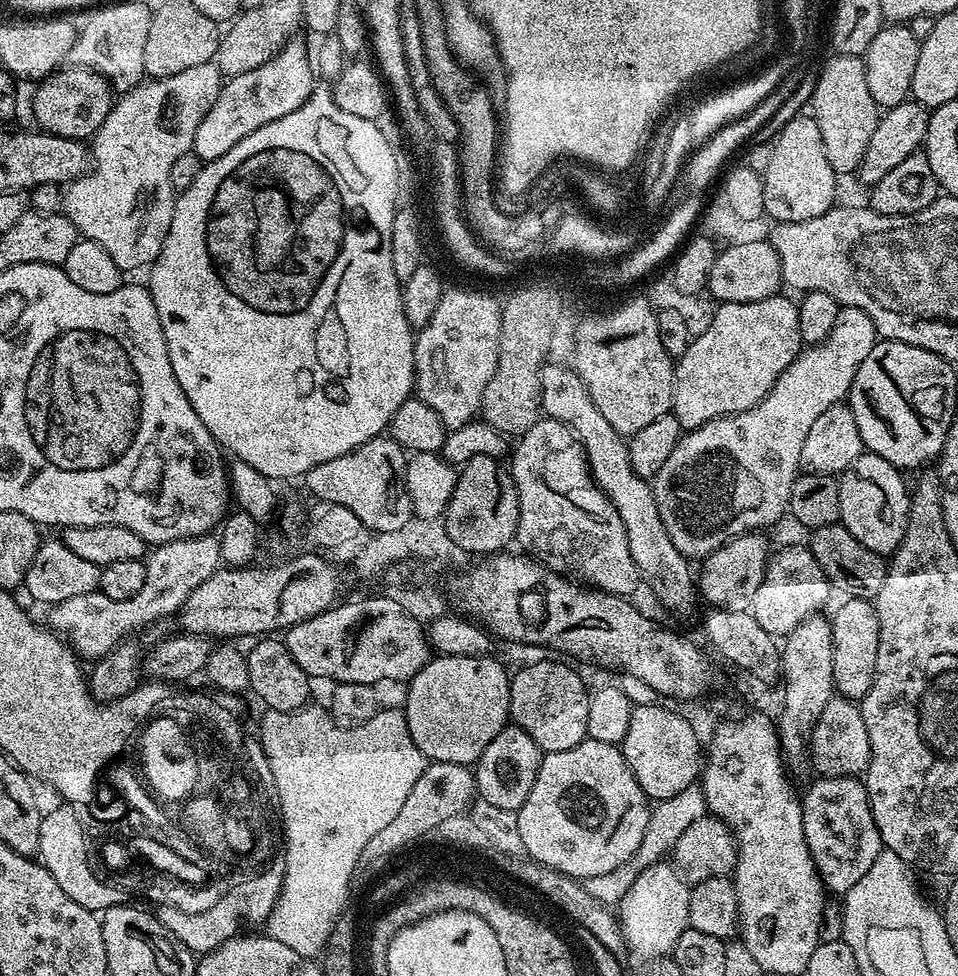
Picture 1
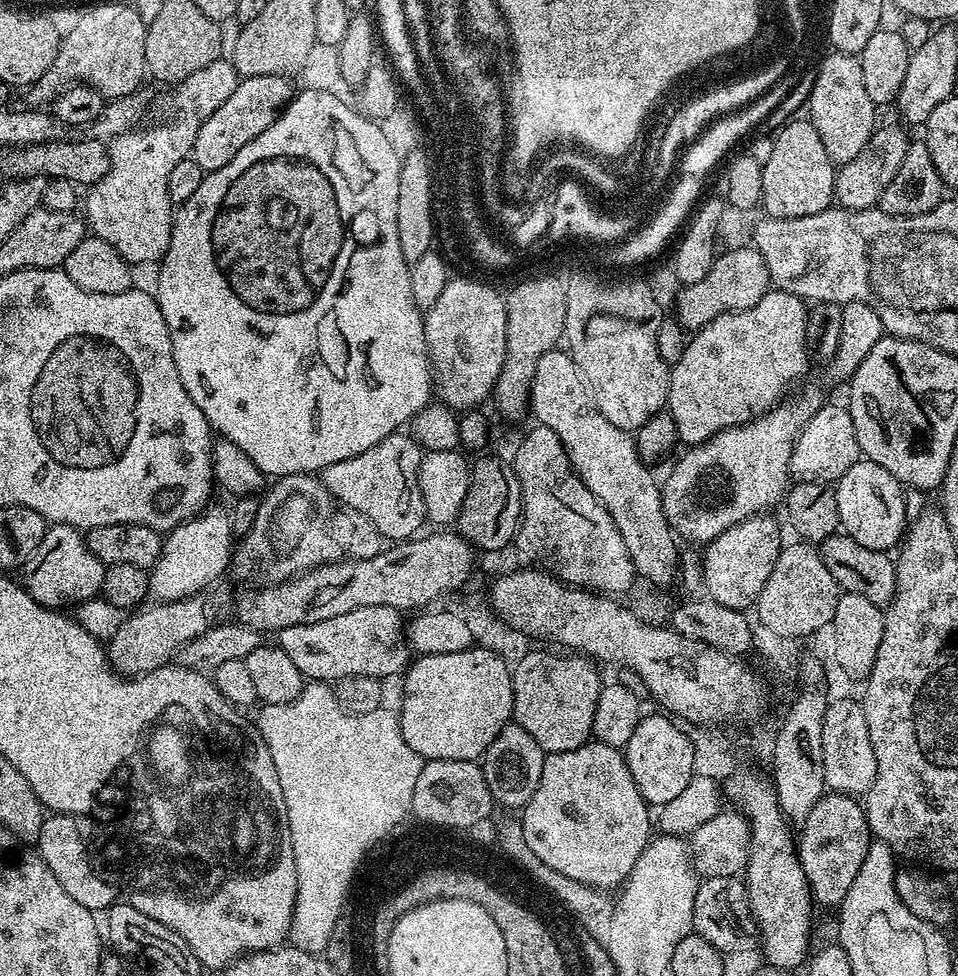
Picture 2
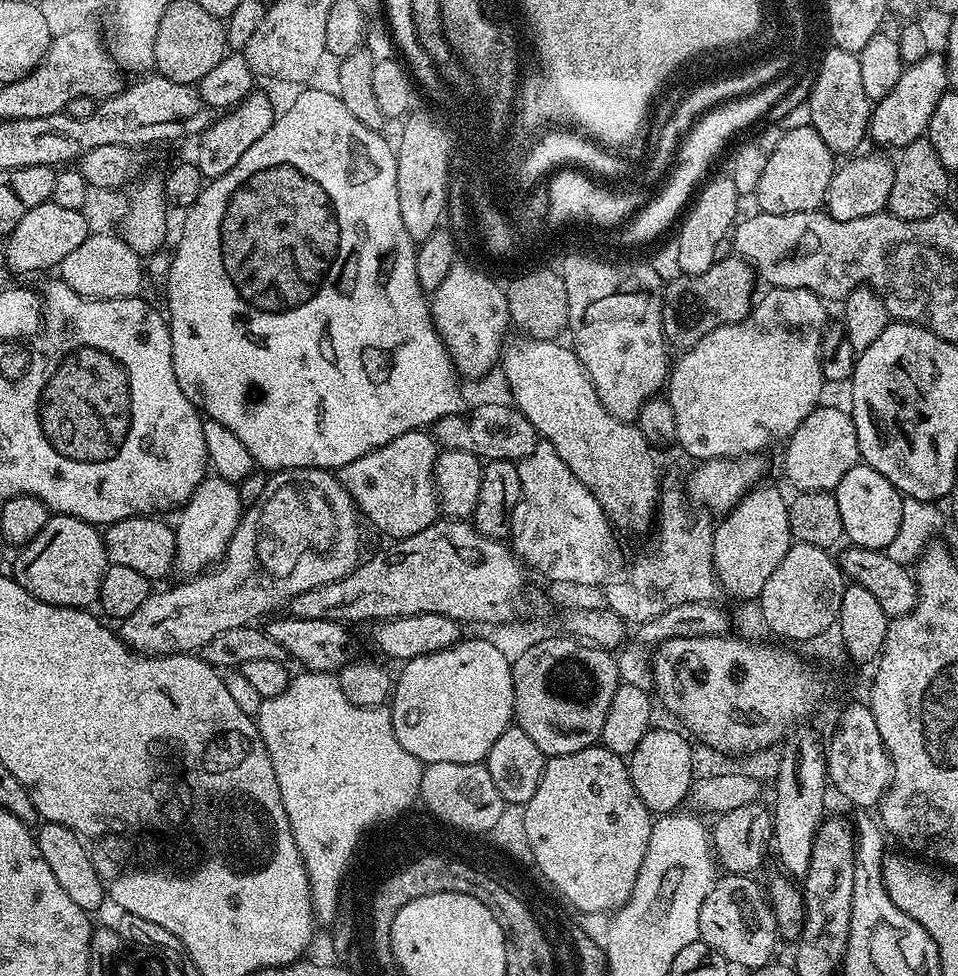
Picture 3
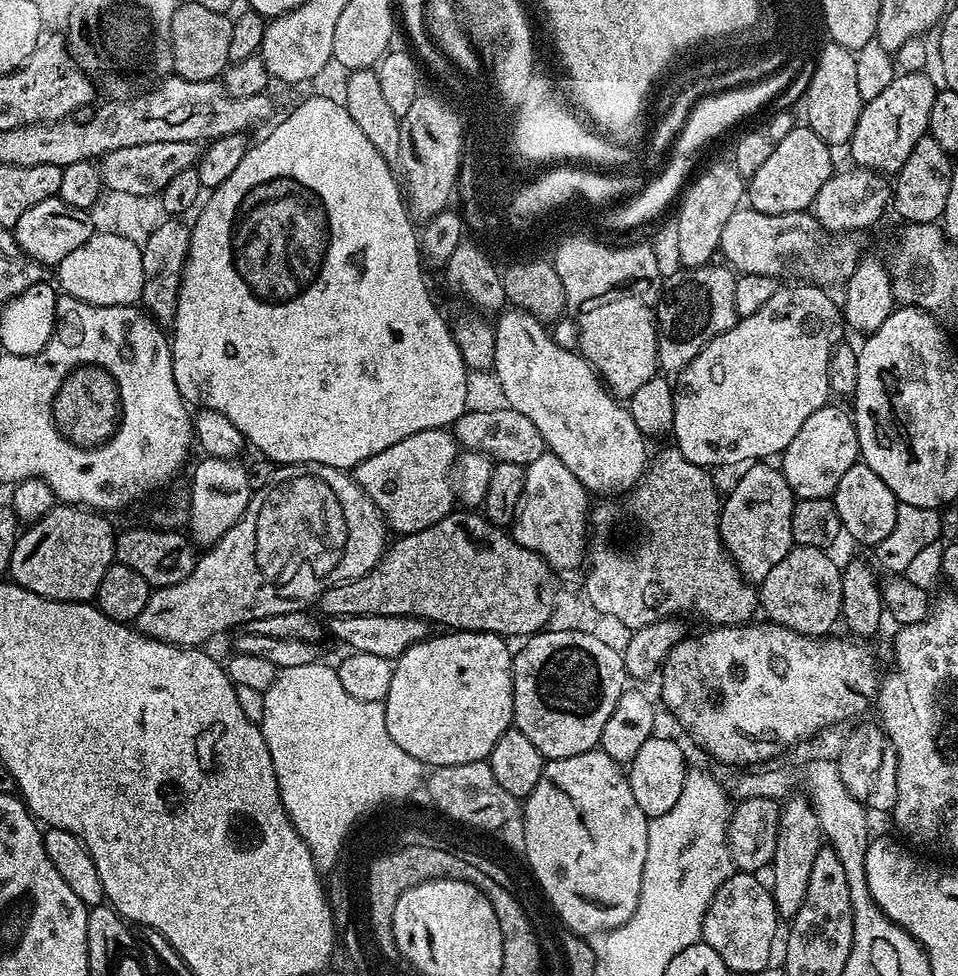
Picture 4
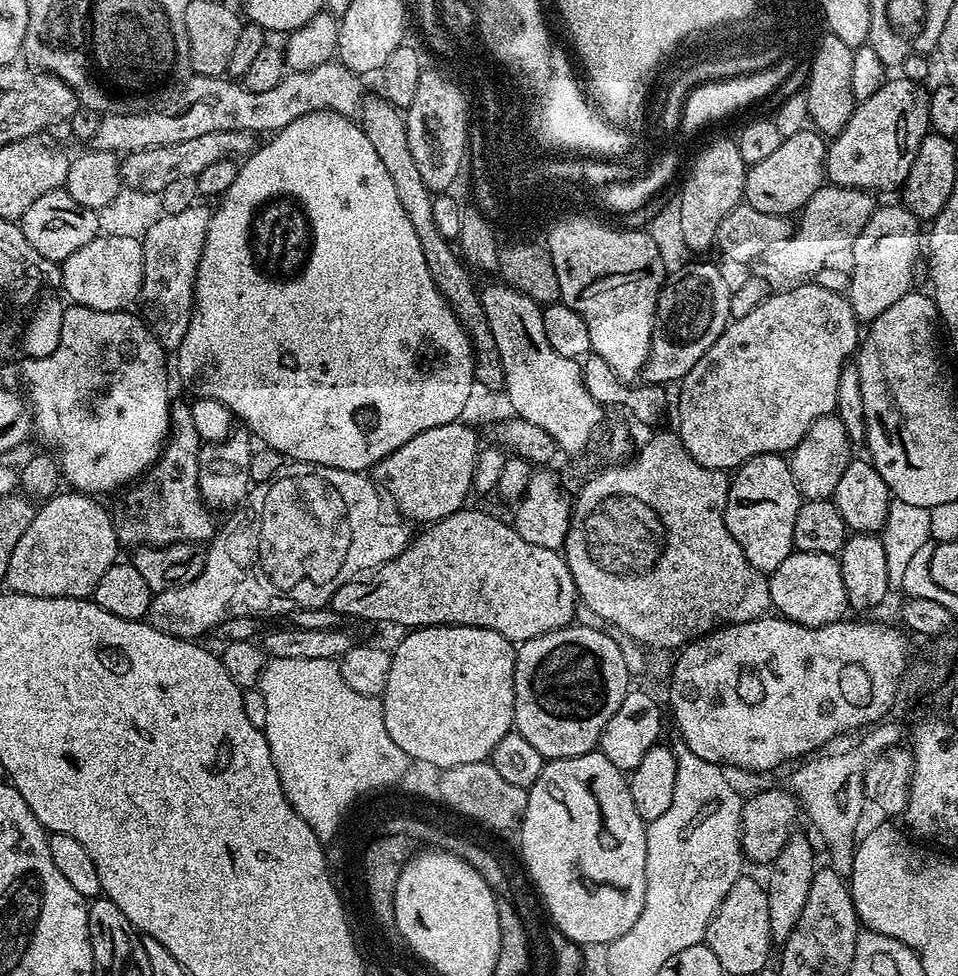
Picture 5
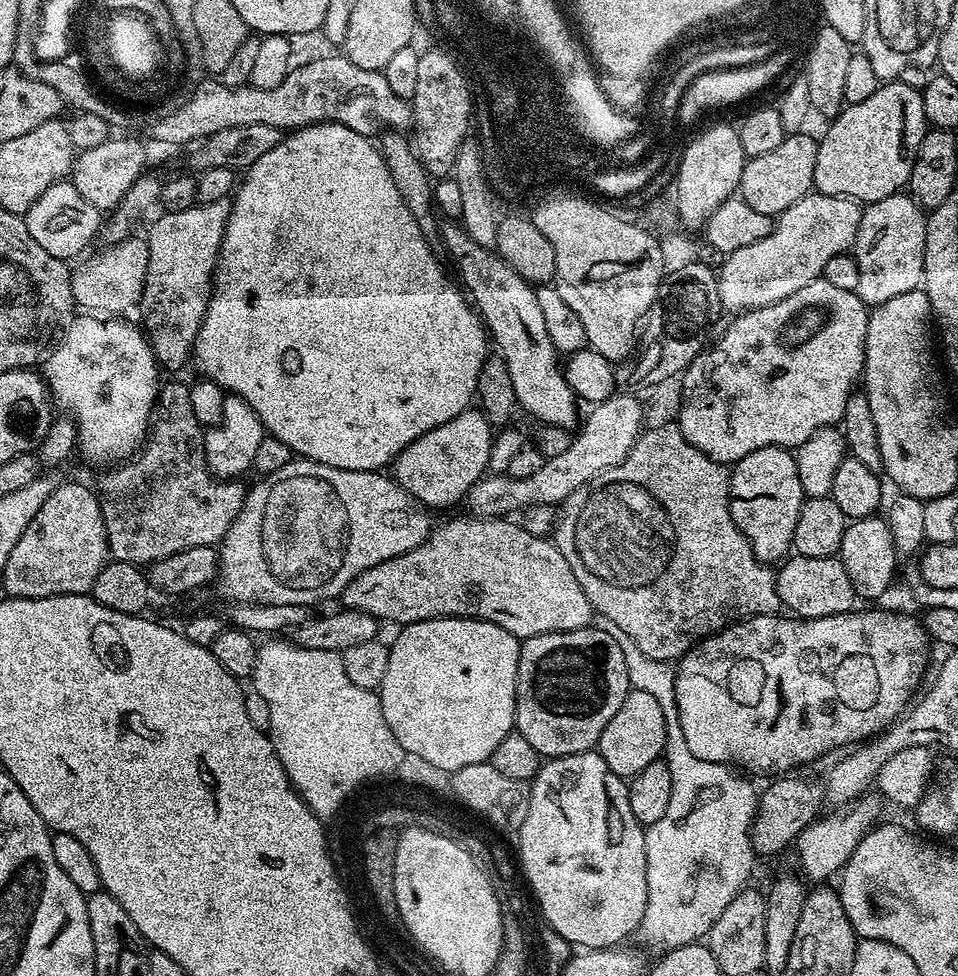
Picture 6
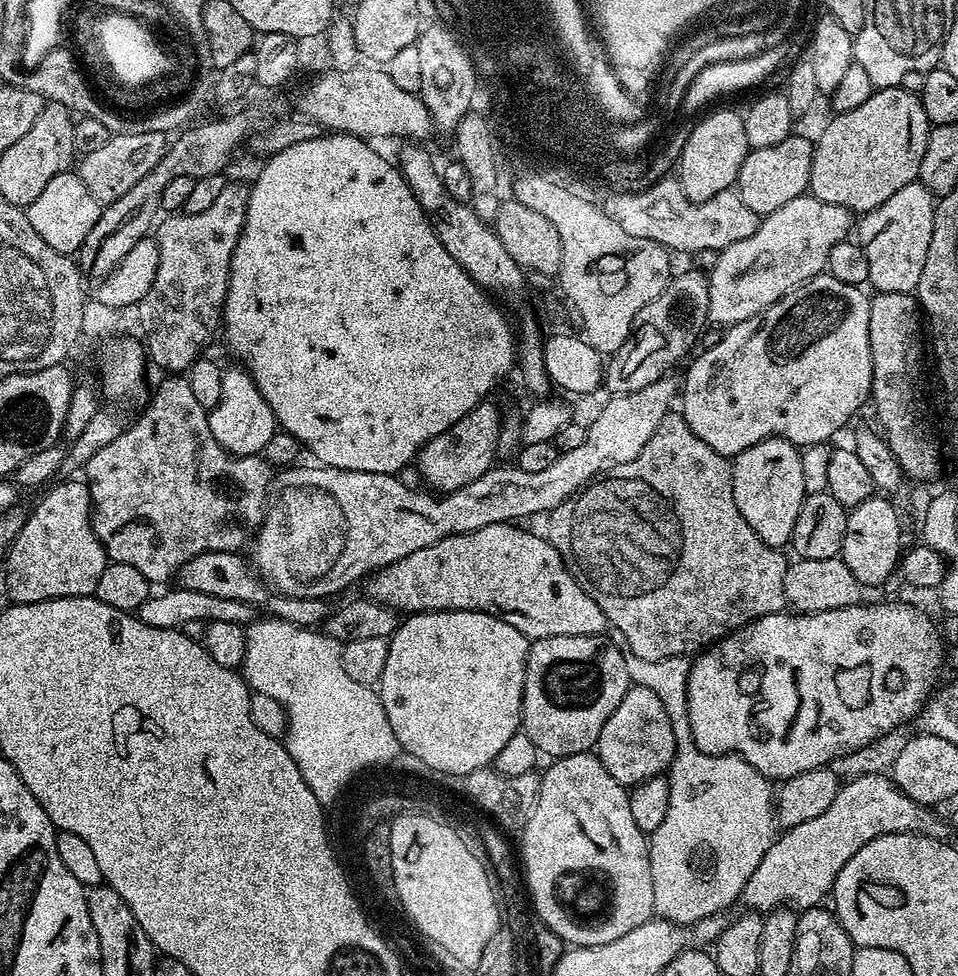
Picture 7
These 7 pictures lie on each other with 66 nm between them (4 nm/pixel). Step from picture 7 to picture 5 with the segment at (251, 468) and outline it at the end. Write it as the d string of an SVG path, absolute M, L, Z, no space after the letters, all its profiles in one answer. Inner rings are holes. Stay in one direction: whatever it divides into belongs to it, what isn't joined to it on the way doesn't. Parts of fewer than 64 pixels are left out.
M173 403L170 408L170 427L160 457L139 480L123 489L124 497L117 502L116 508L111 509L116 538L123 547L125 544L128 550L135 550L145 546L161 548L167 544L208 542L216 535L217 521L212 521L213 513L204 503L198 486L198 454L201 447L202 441L198 430L194 430L194 414L191 407L187 403Z

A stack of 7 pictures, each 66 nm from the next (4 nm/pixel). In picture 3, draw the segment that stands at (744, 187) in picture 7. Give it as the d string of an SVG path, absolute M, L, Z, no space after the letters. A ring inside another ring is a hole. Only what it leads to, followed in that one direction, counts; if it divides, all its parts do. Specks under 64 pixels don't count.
M801 122L797 128L789 127L782 134L782 142L778 142L778 146L768 153L766 170L762 170L762 178L758 178L754 193L755 207L770 214L817 211L828 193L834 171L832 160L834 153L826 146L826 142L822 142L822 138L818 138L818 130L814 130L811 124Z

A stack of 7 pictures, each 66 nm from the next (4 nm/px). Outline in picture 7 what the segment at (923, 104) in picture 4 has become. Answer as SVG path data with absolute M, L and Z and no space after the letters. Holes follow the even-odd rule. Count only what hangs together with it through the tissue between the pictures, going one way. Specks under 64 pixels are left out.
M878 88L873 91L870 98L866 98L866 102L862 102L862 106L858 106L855 110L849 112L837 112L831 117L833 120L825 126L820 132L820 137L815 137L814 147L812 150L812 161L810 162L810 182L808 183L808 192L816 196L822 202L830 202L834 206L842 206L847 208L853 214L863 214L874 210L878 206L882 206L882 202L886 202L886 198L890 198L898 190L902 190L902 186L913 183L919 177L920 167L922 166L922 154L926 154L926 142L928 141L929 122L926 118L926 110L922 106L919 95L914 92L908 92L905 88Z

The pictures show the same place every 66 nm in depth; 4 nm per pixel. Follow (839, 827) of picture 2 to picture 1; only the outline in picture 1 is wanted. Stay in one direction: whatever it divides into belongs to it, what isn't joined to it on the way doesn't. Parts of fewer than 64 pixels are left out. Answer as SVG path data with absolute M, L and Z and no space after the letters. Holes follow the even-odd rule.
M820 776L802 792L800 805L806 846L814 858L820 881L829 893L848 892L850 886L854 886L854 882L858 882L858 878L874 866L874 858L885 851L863 779L855 776Z

